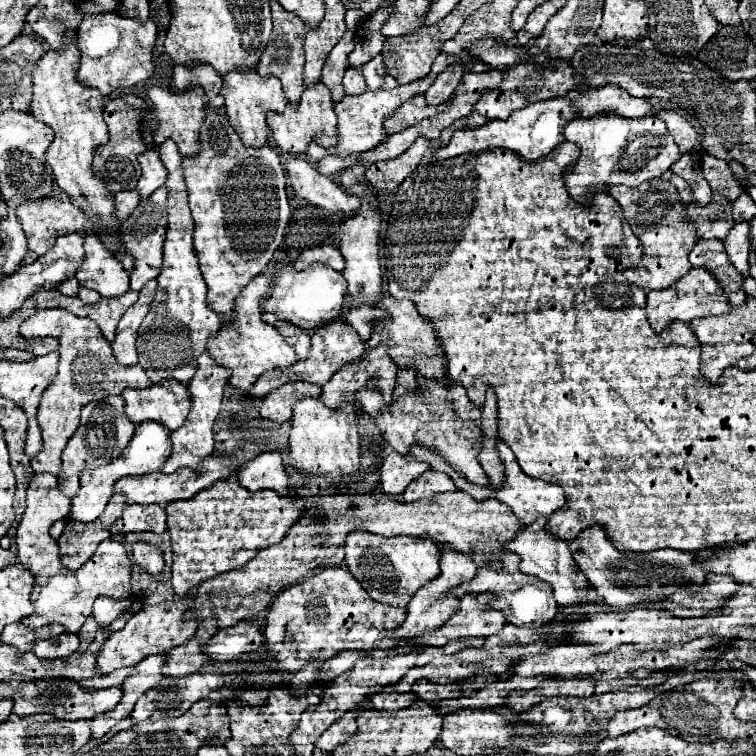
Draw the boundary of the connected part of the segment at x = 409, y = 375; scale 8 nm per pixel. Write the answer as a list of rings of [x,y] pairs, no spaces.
[[[402,369],[398,373],[398,381],[394,387],[394,399],[402,397],[406,391],[412,391],[416,385],[416,371],[414,369]]]

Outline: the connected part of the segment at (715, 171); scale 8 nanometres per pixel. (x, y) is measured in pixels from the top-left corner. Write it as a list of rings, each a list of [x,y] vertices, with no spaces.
[[[704,153],[701,158],[701,170],[706,181],[710,183],[712,191],[720,193],[722,197],[726,197],[730,201],[734,201],[736,197],[740,197],[746,191],[736,179],[732,179],[728,163],[724,160]]]

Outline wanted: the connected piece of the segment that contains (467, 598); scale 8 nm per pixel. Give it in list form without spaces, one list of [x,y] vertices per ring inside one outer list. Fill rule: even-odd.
[[[480,593],[480,595],[464,595],[460,601],[460,611],[444,623],[444,627],[438,627],[436,631],[428,635],[420,635],[420,639],[414,639],[418,645],[434,645],[442,647],[452,639],[460,637],[476,637],[476,635],[494,635],[502,629],[506,623],[504,615],[488,605],[490,595]]]

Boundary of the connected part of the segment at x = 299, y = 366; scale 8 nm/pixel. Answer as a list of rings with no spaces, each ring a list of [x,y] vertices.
[[[338,317],[332,323],[326,323],[324,327],[318,327],[312,335],[312,347],[310,347],[310,357],[304,361],[296,361],[292,367],[288,367],[286,371],[268,371],[268,375],[262,375],[260,381],[256,381],[256,387],[252,387],[252,395],[256,395],[256,399],[262,399],[264,395],[268,395],[272,389],[280,387],[286,381],[306,381],[306,383],[314,383],[314,385],[324,385],[328,383],[328,379],[346,363],[350,361],[358,361],[364,355],[364,343],[360,341],[360,337],[356,335],[356,331],[344,323],[344,317]]]

